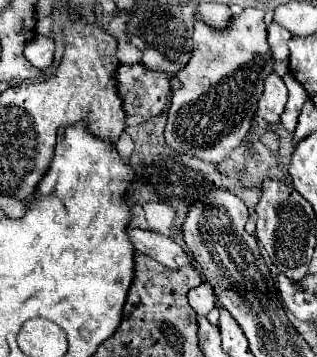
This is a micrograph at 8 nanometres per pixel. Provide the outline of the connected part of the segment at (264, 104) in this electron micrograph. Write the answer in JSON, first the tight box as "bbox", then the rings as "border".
{"bbox":[257,72,287,124],"border":[[[271,72],[265,78],[265,90],[259,98],[257,114],[261,118],[265,118],[269,124],[277,124],[279,116],[283,114],[285,104],[287,104],[287,88],[285,88],[283,80],[275,72]]]}

